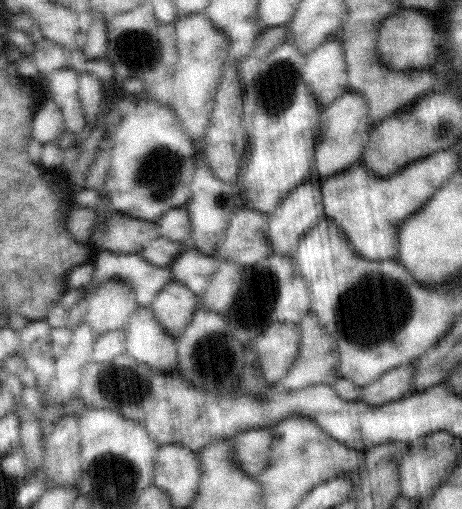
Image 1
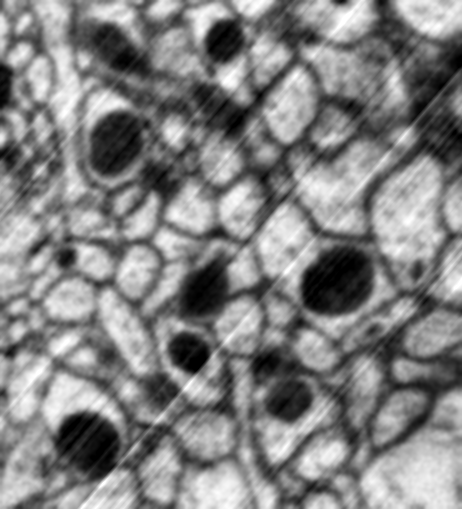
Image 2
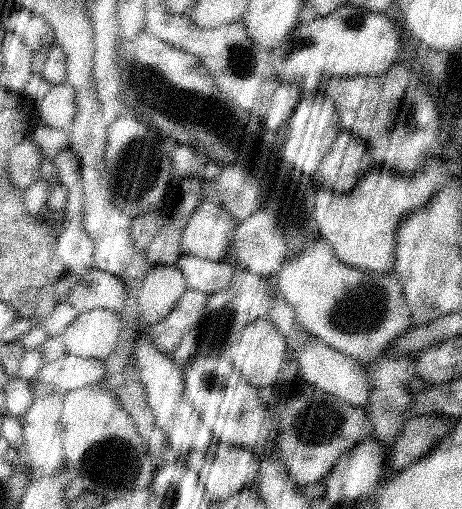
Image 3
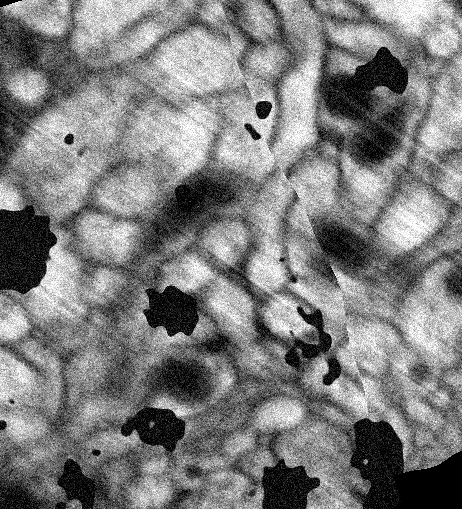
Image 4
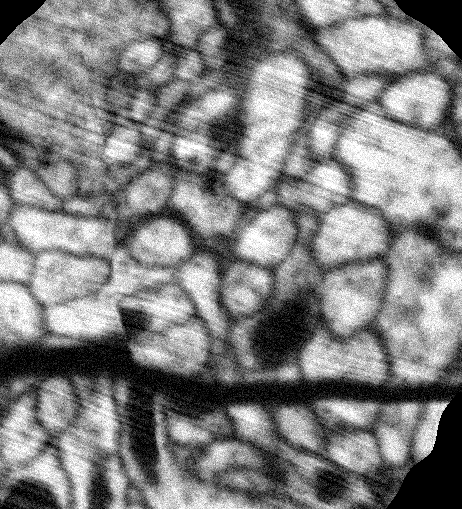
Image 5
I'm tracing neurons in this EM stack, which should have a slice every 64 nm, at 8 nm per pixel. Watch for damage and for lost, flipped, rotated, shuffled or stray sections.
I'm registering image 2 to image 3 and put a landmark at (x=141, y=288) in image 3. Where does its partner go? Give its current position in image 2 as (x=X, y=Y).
(x=119, y=261)

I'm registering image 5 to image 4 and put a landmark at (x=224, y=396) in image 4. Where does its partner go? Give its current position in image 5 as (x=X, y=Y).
(x=178, y=135)

